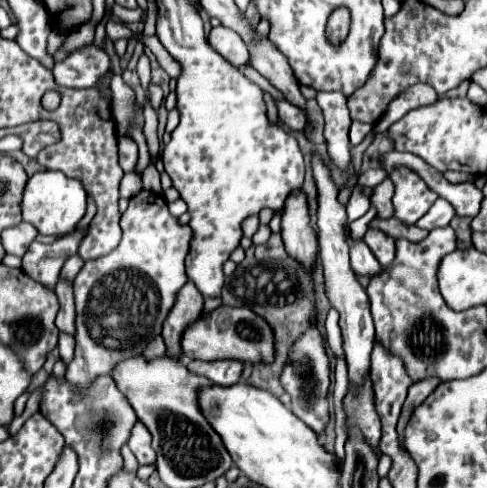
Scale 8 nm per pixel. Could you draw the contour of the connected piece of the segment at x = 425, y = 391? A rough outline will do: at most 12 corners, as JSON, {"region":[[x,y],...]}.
{"region":[[438,378],[416,382],[398,420],[398,440],[404,446],[404,428],[426,396],[440,384]]}

